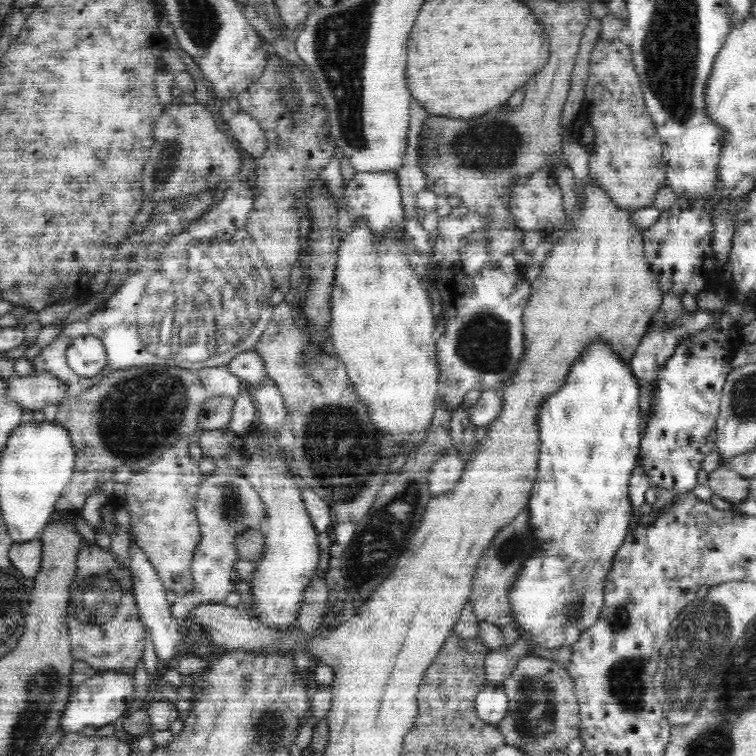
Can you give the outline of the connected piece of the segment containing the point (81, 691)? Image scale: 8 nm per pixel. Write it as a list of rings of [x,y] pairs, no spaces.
[[[100,671],[80,683],[73,691],[65,714],[62,714],[59,730],[62,736],[66,733],[82,732],[86,727],[101,727],[110,723],[118,723],[136,706],[134,677],[124,671]]]

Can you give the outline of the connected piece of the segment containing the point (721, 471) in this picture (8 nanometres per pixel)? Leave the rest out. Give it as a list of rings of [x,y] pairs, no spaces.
[[[720,463],[717,469],[708,474],[708,485],[714,495],[728,501],[733,508],[750,494],[749,477],[736,473],[728,463]]]

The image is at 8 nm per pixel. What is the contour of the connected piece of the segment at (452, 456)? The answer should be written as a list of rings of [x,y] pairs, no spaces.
[[[448,447],[442,456],[430,467],[428,475],[429,492],[436,495],[450,494],[452,487],[459,481],[465,462],[458,449]]]

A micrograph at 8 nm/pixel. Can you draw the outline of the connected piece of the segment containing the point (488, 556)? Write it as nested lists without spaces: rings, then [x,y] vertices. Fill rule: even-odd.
[[[528,508],[518,513],[510,525],[502,528],[502,531],[486,548],[478,568],[475,570],[471,593],[468,602],[473,606],[473,611],[481,622],[489,622],[500,628],[512,624],[514,620],[510,610],[509,590],[513,587],[515,576],[520,574],[524,562],[534,554],[534,533],[530,527],[530,513]]]

